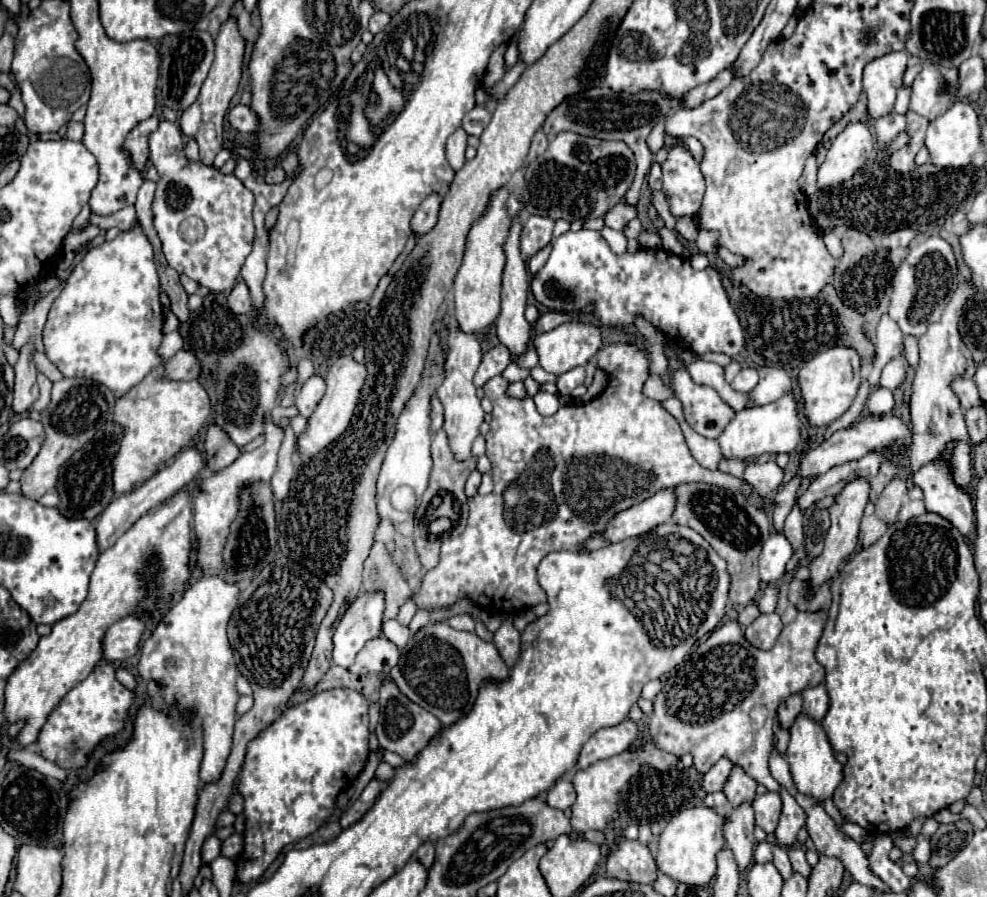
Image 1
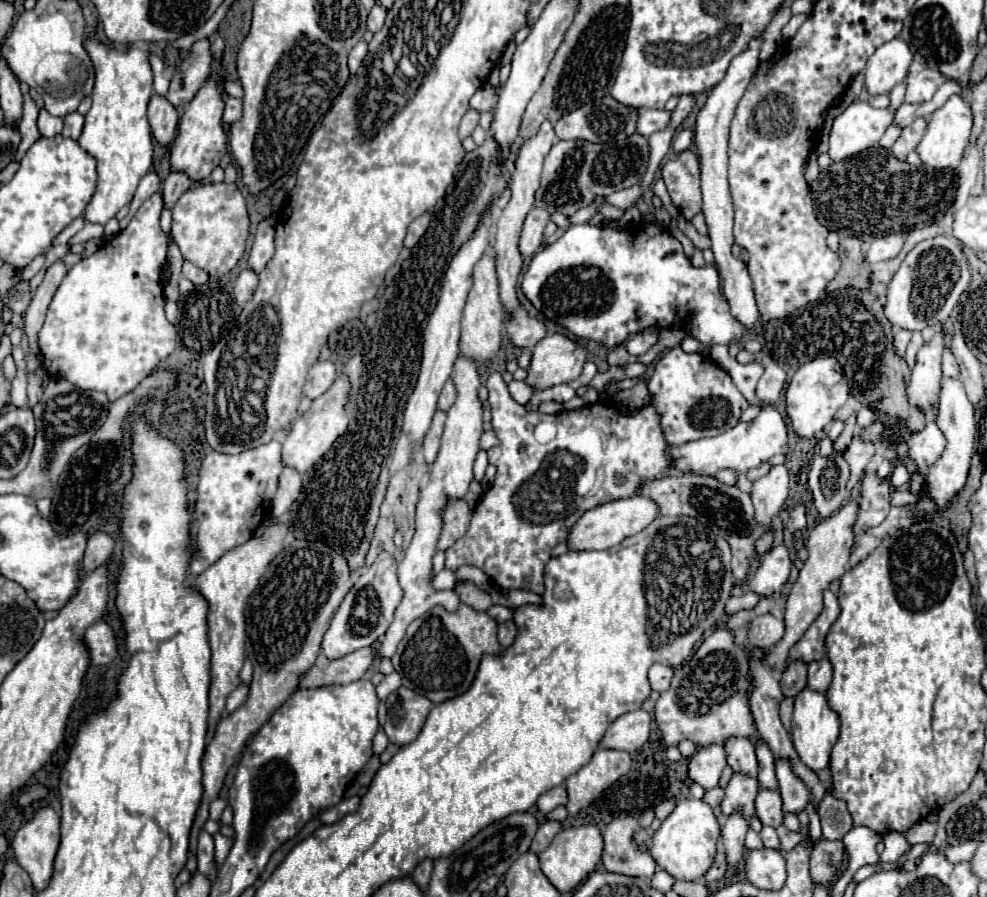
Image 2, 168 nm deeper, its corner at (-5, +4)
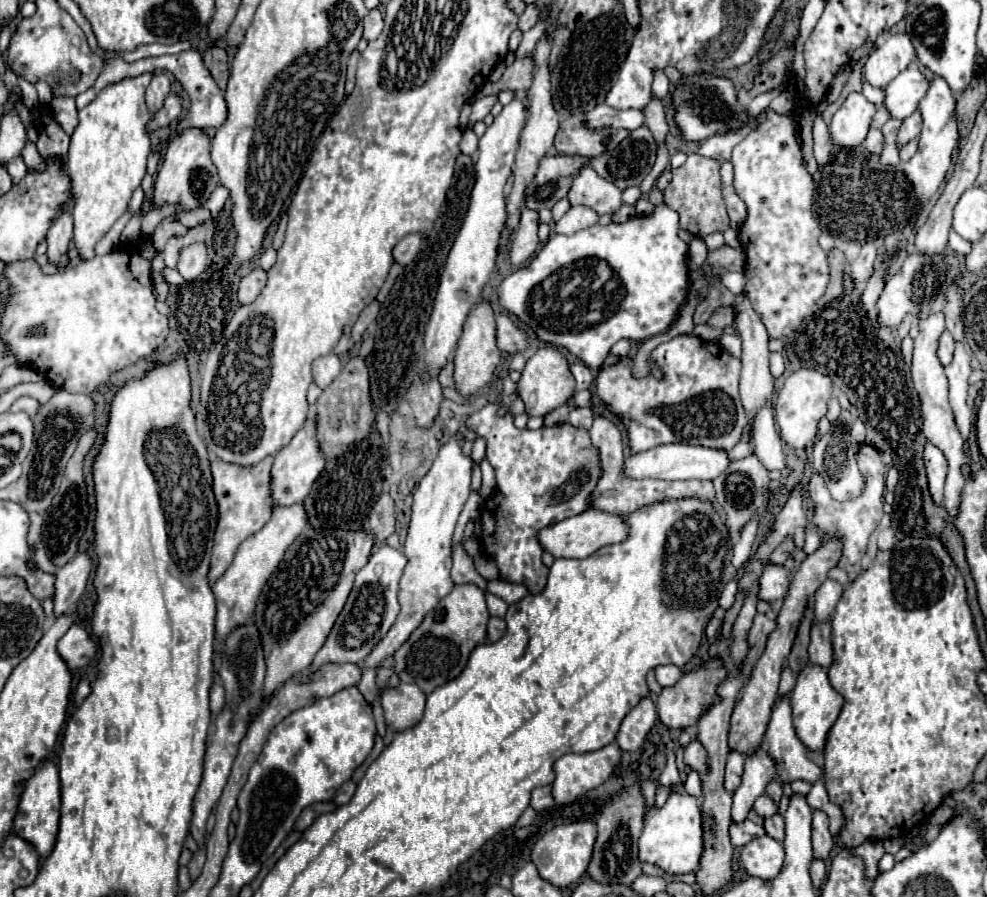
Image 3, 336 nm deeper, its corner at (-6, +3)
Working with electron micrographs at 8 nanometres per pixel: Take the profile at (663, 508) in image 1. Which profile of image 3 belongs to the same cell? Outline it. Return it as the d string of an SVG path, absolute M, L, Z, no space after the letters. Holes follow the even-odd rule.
M587 509L579 515L573 515L569 519L563 519L559 523L553 523L549 527L543 527L537 535L541 547L551 553L555 559L563 557L563 559L585 559L589 555L593 555L597 549L601 549L603 545L611 545L611 543L621 543L627 537L627 525L623 521L621 515L611 515L611 513L603 513L603 511L595 511L595 509Z

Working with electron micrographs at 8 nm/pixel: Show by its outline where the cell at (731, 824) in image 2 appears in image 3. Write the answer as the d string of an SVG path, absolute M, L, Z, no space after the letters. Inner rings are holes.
M757 747L751 755L745 757L745 771L741 785L733 793L733 821L743 821L747 819L749 809L753 807L753 801L763 795L767 783L777 781L783 789L783 793L788 797L793 795L793 791L788 784L783 784L779 775L773 757L763 749Z

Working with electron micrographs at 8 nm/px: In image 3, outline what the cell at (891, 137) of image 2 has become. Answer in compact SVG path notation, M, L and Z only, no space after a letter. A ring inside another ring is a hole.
M871 129L871 131L867 133L867 139L865 139L863 143L865 143L867 151L879 155L879 153L881 153L881 143L883 143L883 135L881 135L881 131L879 131L879 129Z

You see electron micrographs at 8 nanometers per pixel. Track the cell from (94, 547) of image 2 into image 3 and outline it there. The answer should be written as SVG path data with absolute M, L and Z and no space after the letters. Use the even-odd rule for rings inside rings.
M79 553L55 573L55 599L53 599L55 617L65 615L73 609L77 599L85 593L91 571L93 571L91 559L85 553Z

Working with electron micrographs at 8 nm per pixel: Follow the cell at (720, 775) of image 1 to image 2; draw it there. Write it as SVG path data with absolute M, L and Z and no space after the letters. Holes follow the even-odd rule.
M708 746L708 748L700 748L690 758L688 776L696 784L710 790L718 786L718 780L724 768L726 768L726 754L722 754L722 746Z

